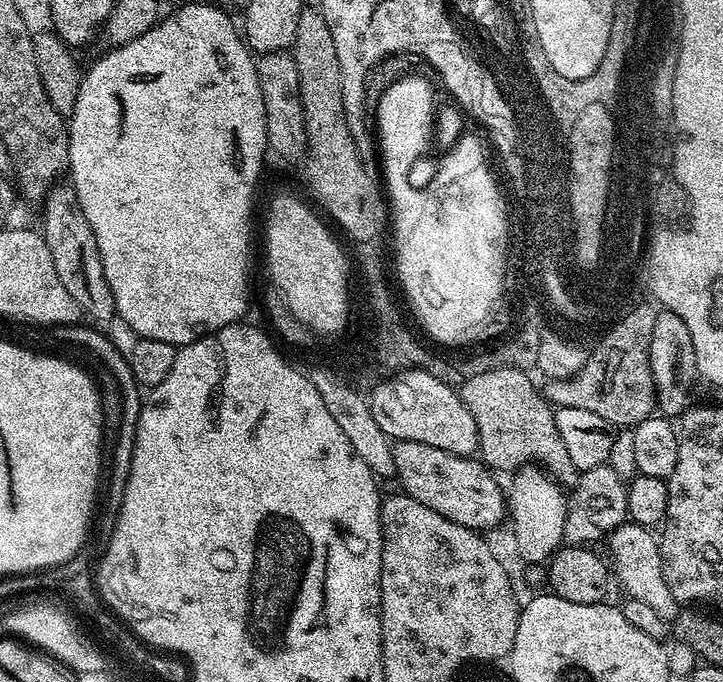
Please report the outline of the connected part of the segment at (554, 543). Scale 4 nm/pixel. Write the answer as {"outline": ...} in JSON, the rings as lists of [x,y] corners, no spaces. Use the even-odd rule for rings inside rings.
{"outline":[[[520,470],[511,480],[512,489],[507,489],[506,499],[510,524],[512,520],[512,536],[516,539],[515,551],[520,552],[527,564],[545,563],[563,541],[560,539],[564,536],[564,519],[568,516],[568,508],[564,505],[565,493],[544,470]]]}

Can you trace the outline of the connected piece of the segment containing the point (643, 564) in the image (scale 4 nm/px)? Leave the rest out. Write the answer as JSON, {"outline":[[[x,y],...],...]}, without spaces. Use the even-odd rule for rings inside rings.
{"outline":[[[625,522],[620,527],[612,530],[607,537],[608,552],[612,555],[612,566],[631,599],[645,602],[653,607],[664,621],[673,623],[682,611],[682,606],[677,602],[666,585],[664,567],[662,566],[660,546],[657,537],[641,524]]]}

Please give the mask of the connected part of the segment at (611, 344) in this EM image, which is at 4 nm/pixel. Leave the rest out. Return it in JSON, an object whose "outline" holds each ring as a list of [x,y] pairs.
{"outline":[[[651,307],[627,315],[616,332],[604,340],[604,348],[594,352],[591,360],[576,369],[576,380],[555,384],[548,380],[542,391],[545,400],[556,408],[578,406],[578,410],[590,410],[598,418],[606,418],[613,426],[635,426],[650,415],[650,406],[656,403],[656,383],[650,374],[650,333],[654,330],[657,311]]]}

